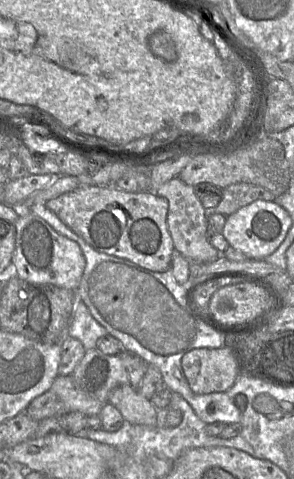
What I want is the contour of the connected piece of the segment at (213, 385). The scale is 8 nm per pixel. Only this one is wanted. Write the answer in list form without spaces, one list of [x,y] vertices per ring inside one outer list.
[[[229,347],[199,348],[182,358],[183,373],[196,394],[224,392],[230,389],[239,376],[239,364]]]

